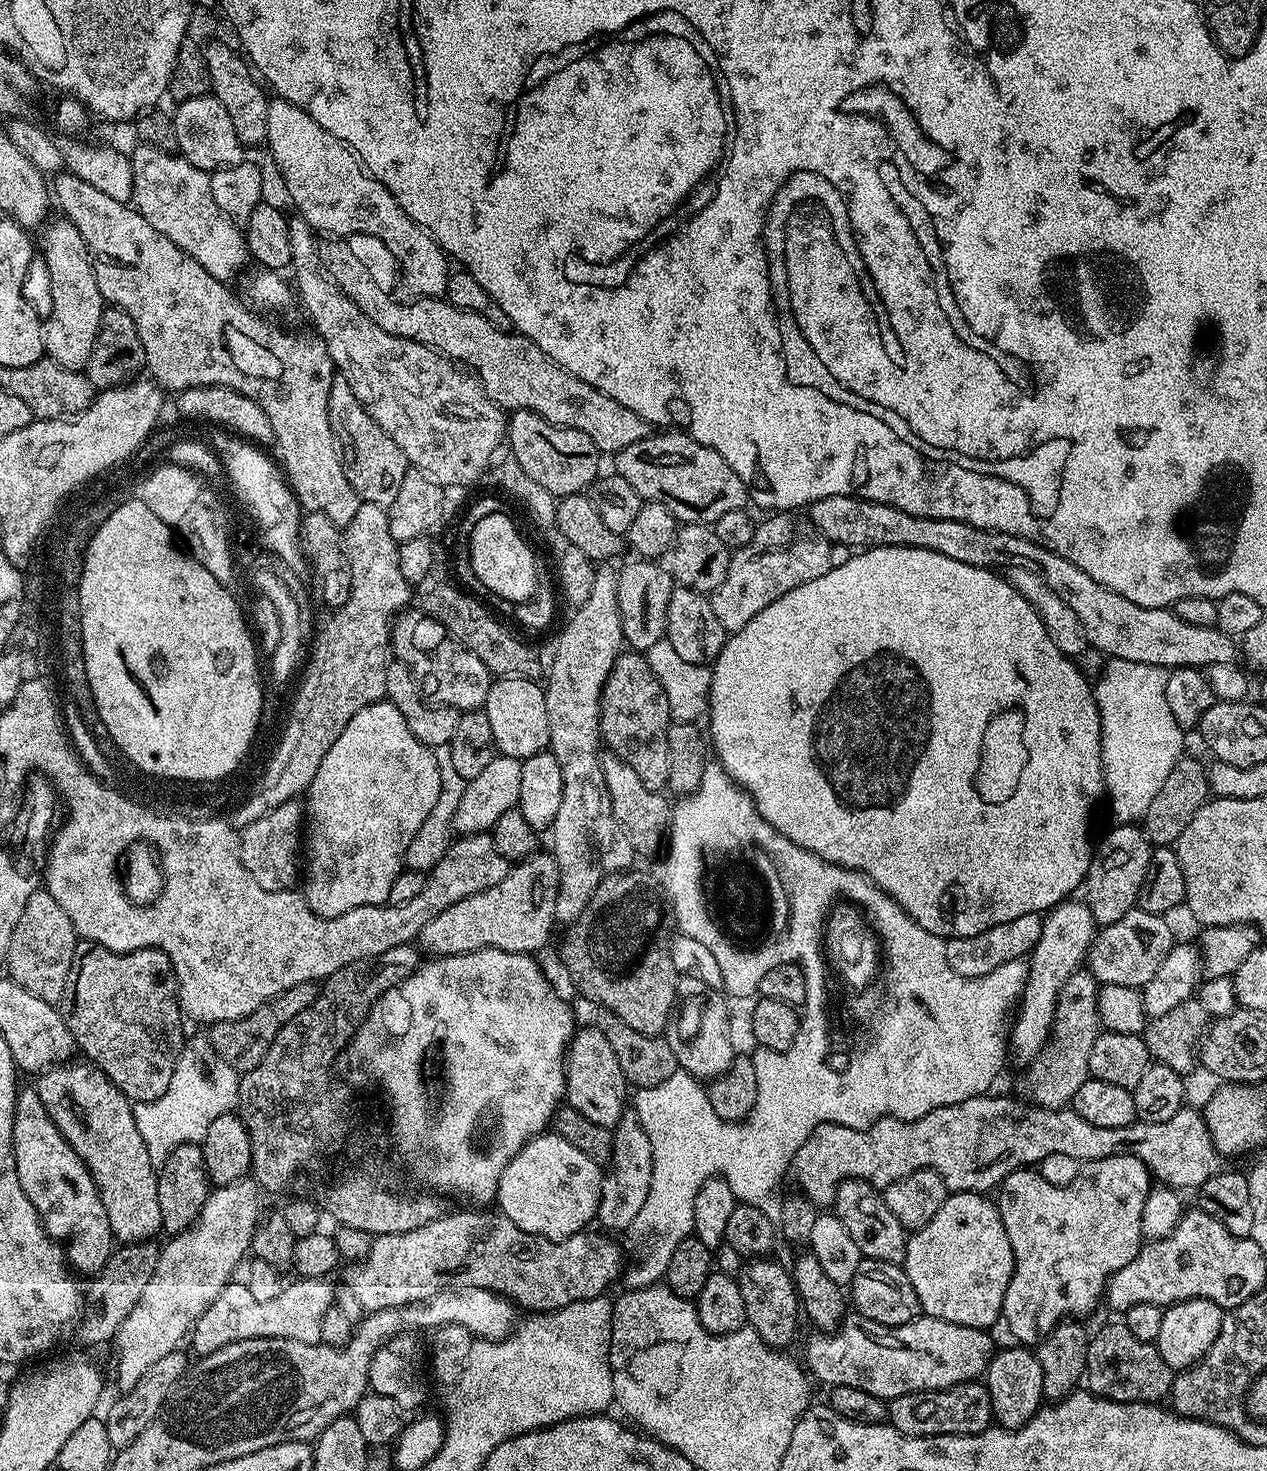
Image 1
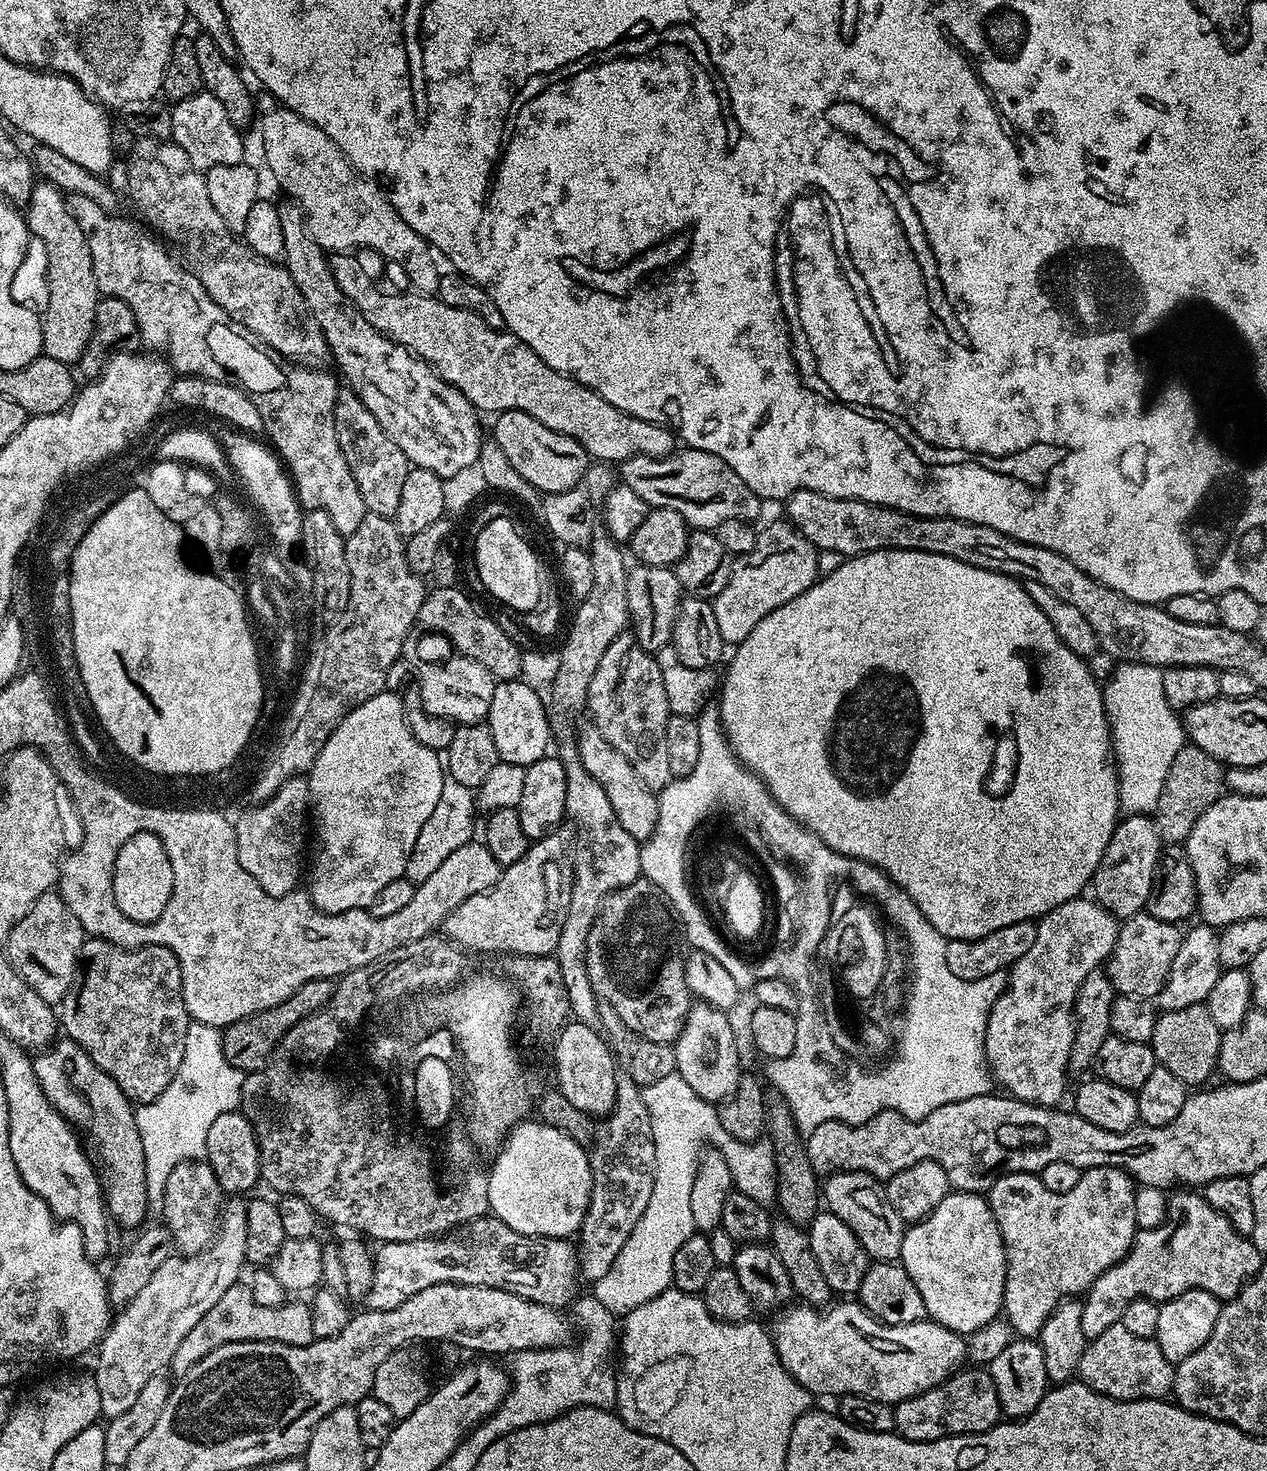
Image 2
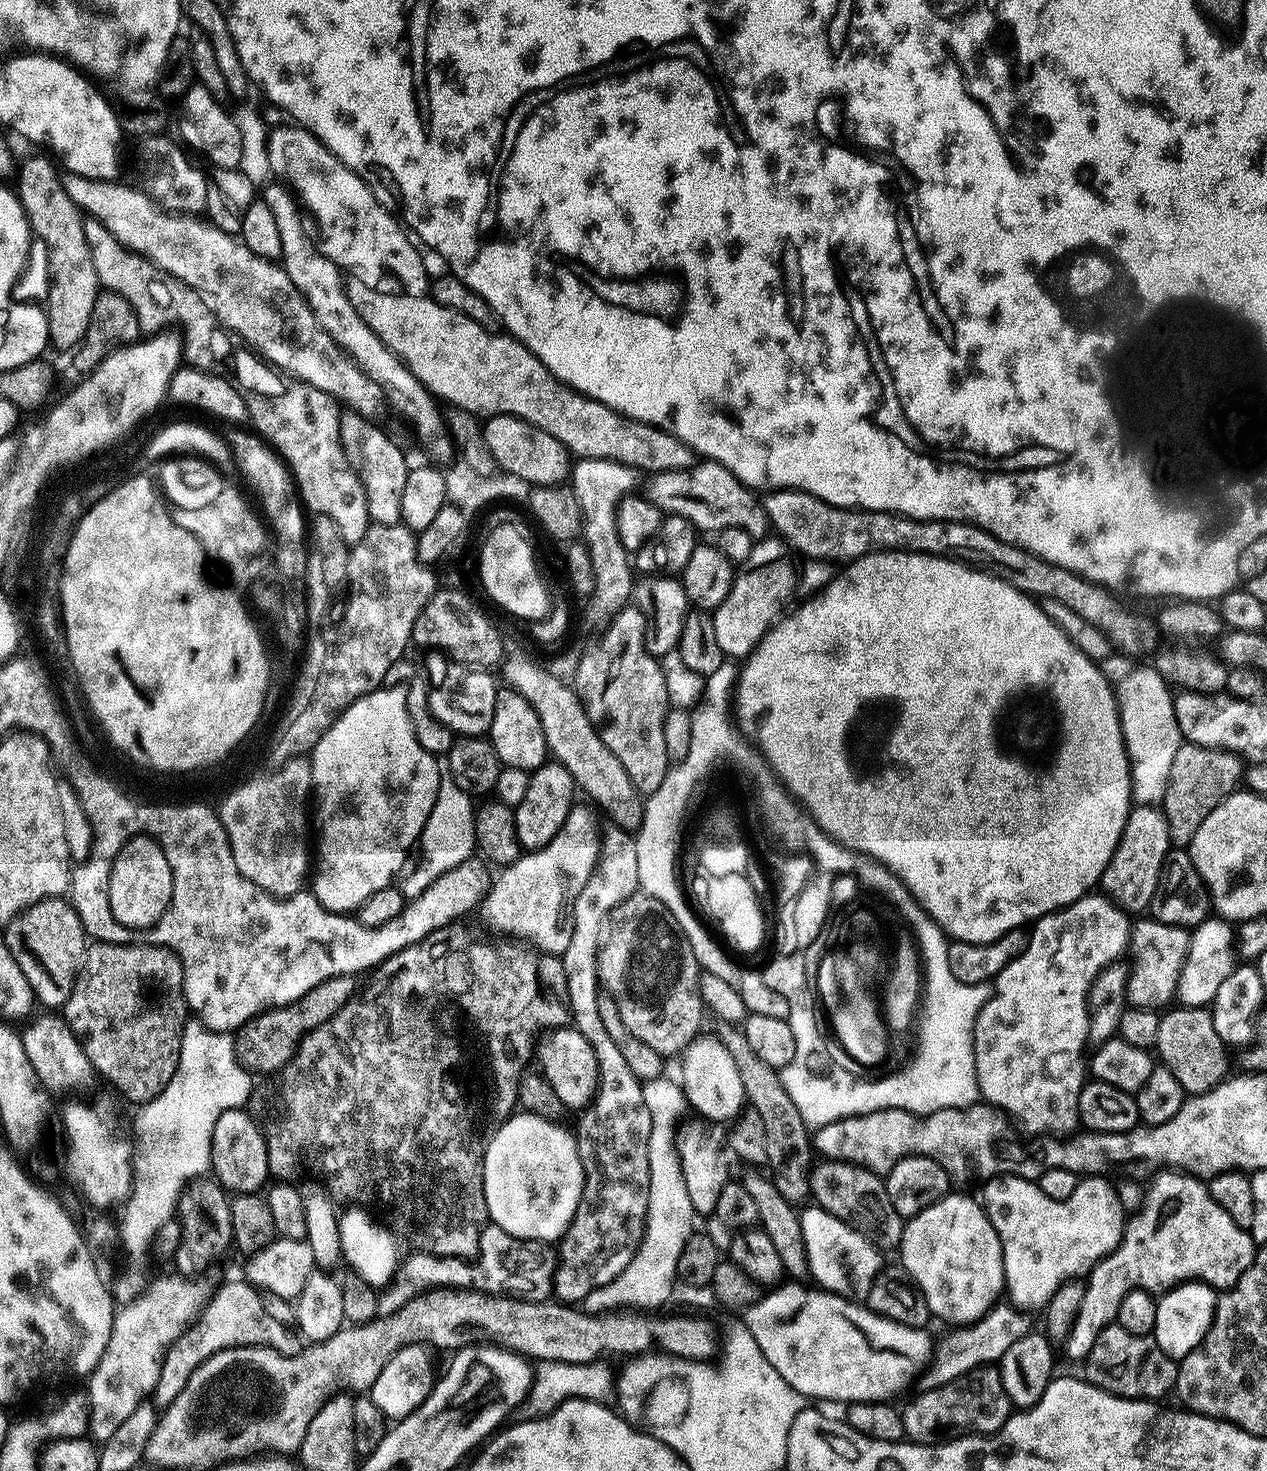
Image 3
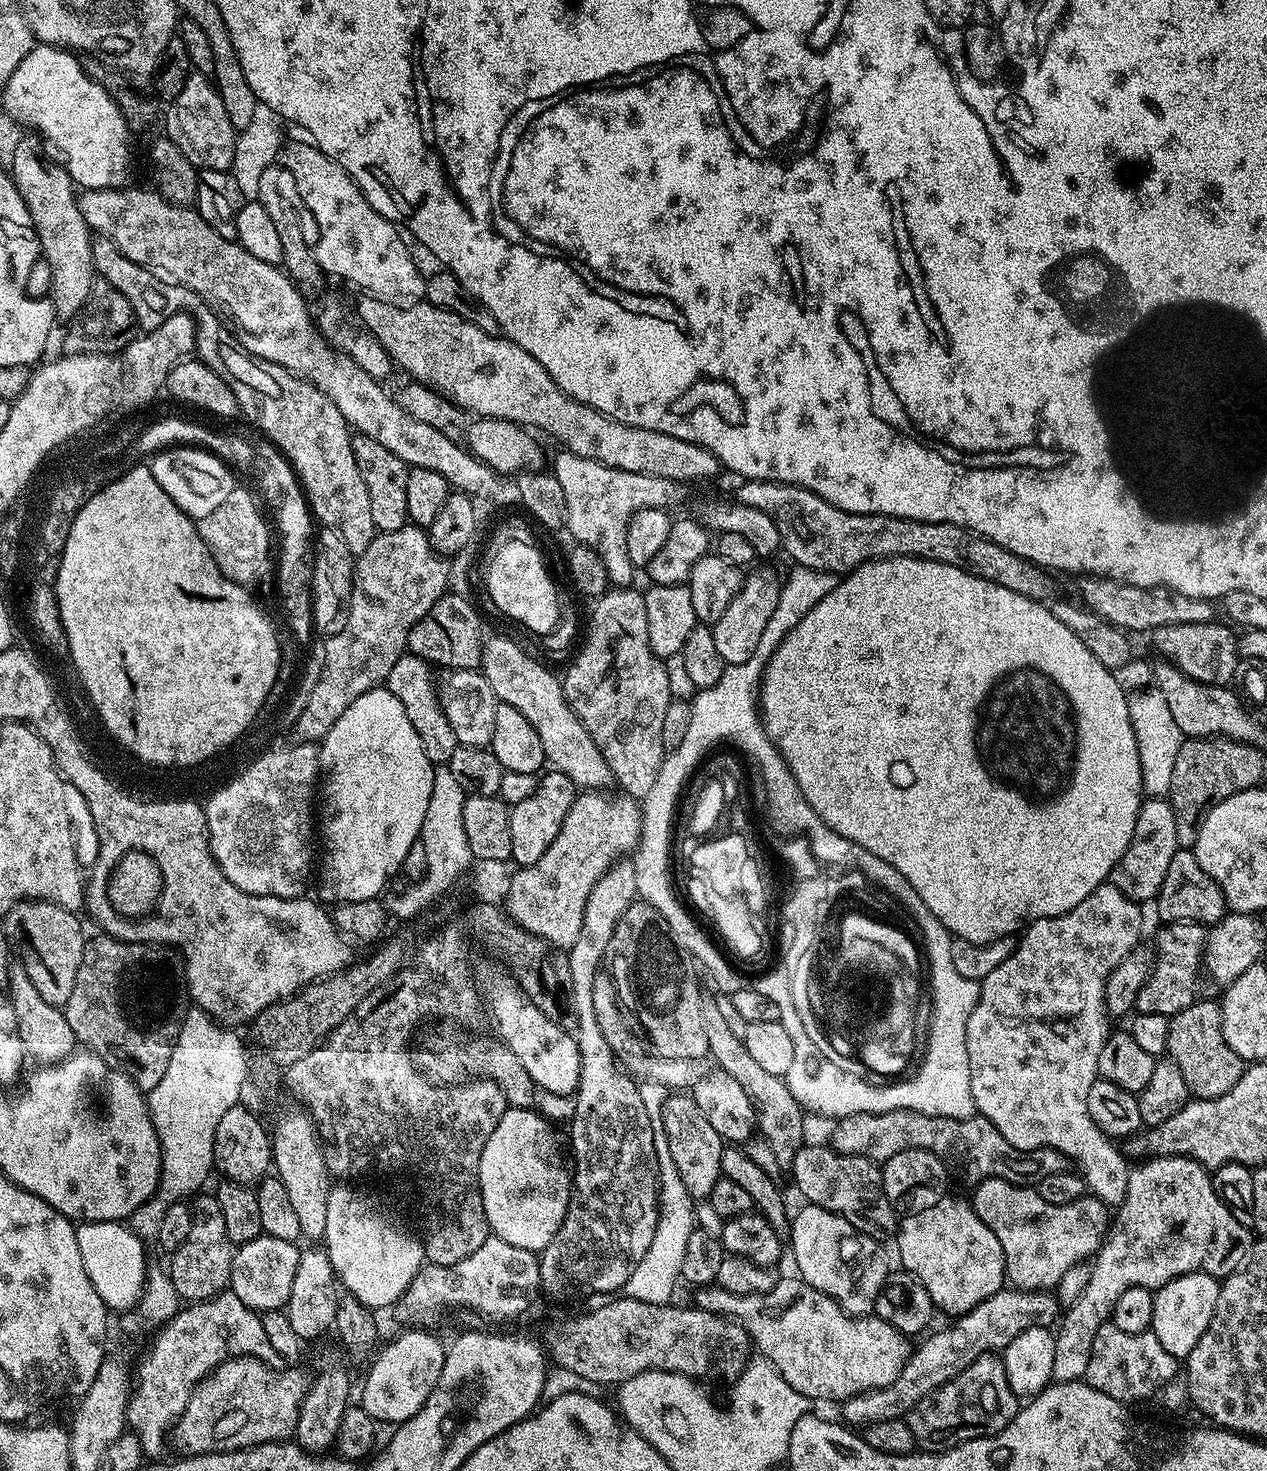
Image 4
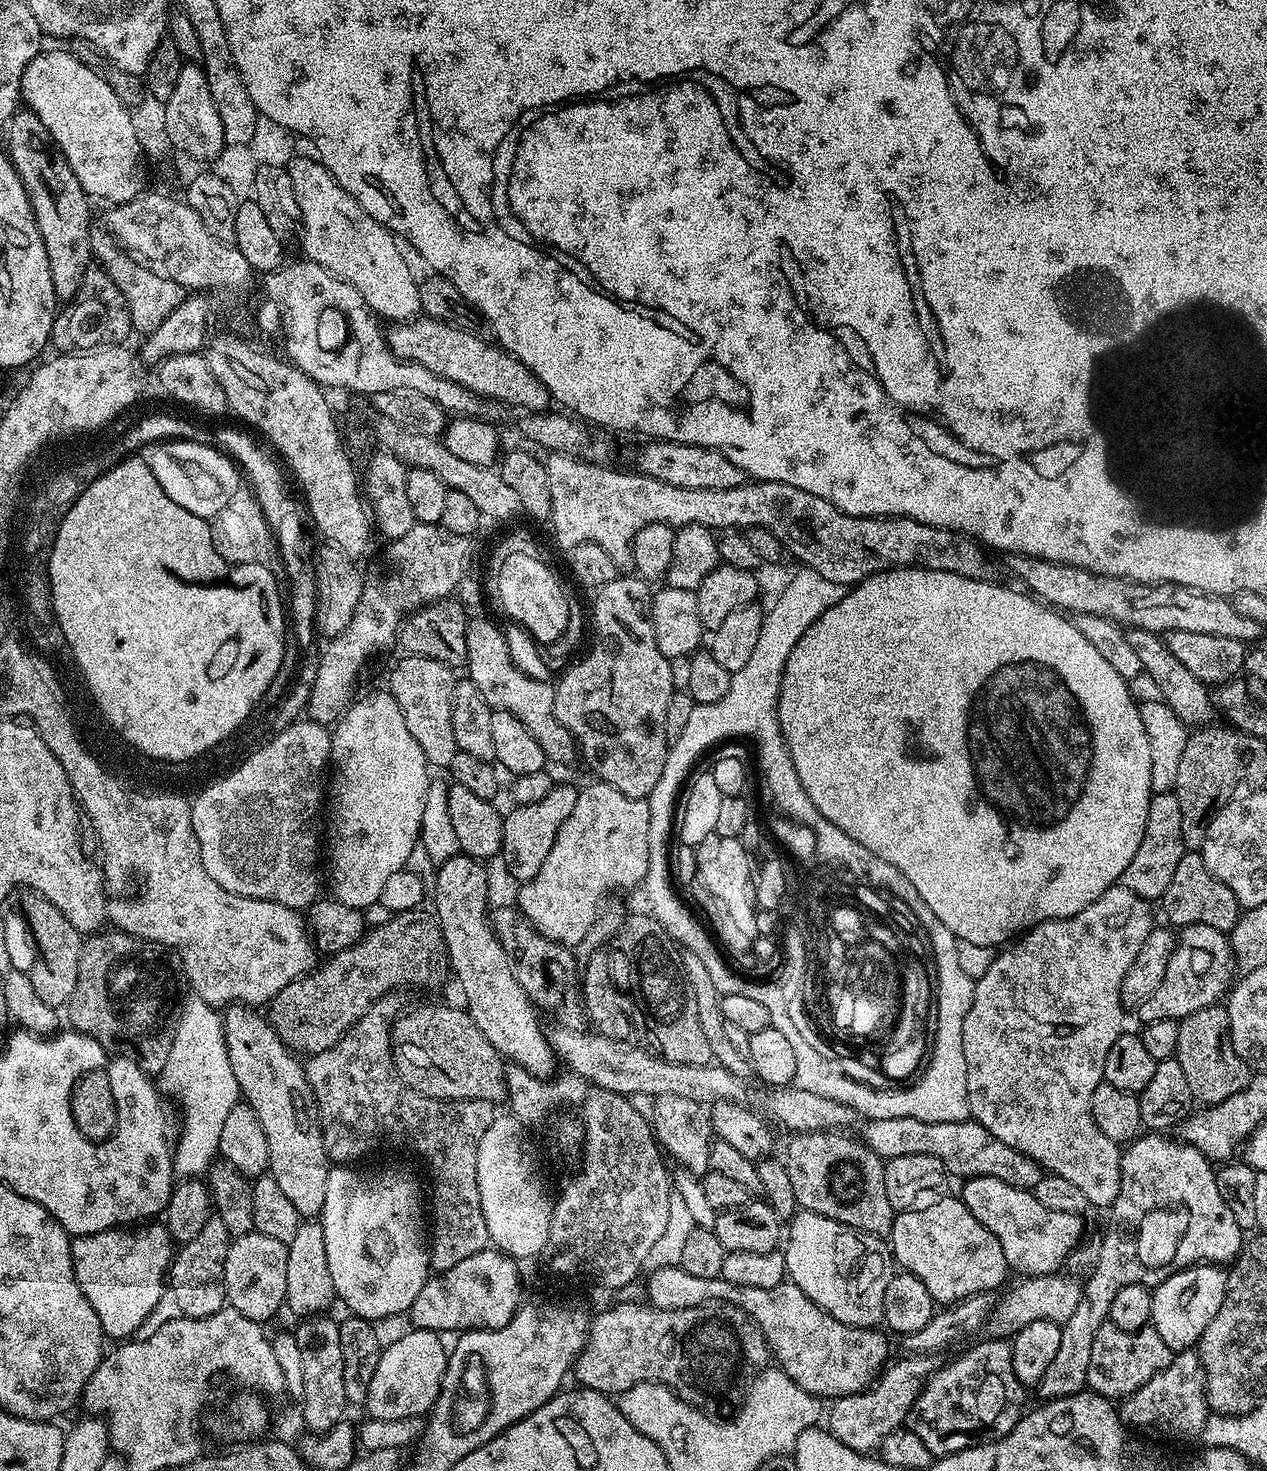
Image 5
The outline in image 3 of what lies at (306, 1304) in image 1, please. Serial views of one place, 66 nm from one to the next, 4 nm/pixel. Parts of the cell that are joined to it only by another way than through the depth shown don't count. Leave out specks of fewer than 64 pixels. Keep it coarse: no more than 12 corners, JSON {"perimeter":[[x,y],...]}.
{"perimeter":[[243,1279],[217,1287],[164,1355],[166,1406],[206,1358],[238,1346],[297,1347]]}

